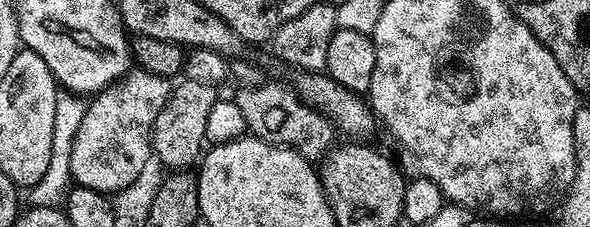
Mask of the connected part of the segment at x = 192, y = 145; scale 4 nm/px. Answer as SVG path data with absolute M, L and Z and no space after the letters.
M182 78L180 82L162 102L151 136L152 154L156 158L158 155L169 169L189 169L202 158L207 143L207 116L211 114L211 105L215 105L219 98L218 88L203 85L203 81Z

